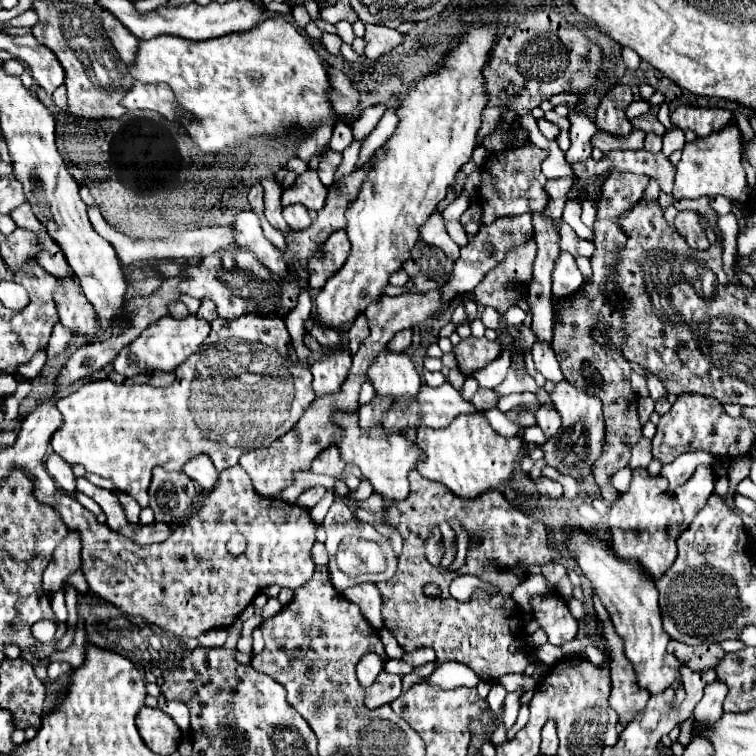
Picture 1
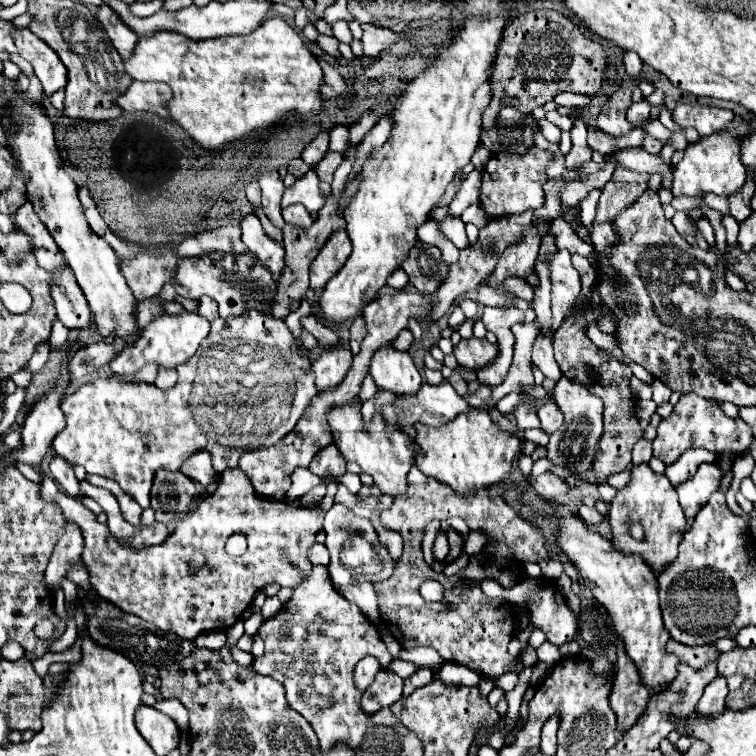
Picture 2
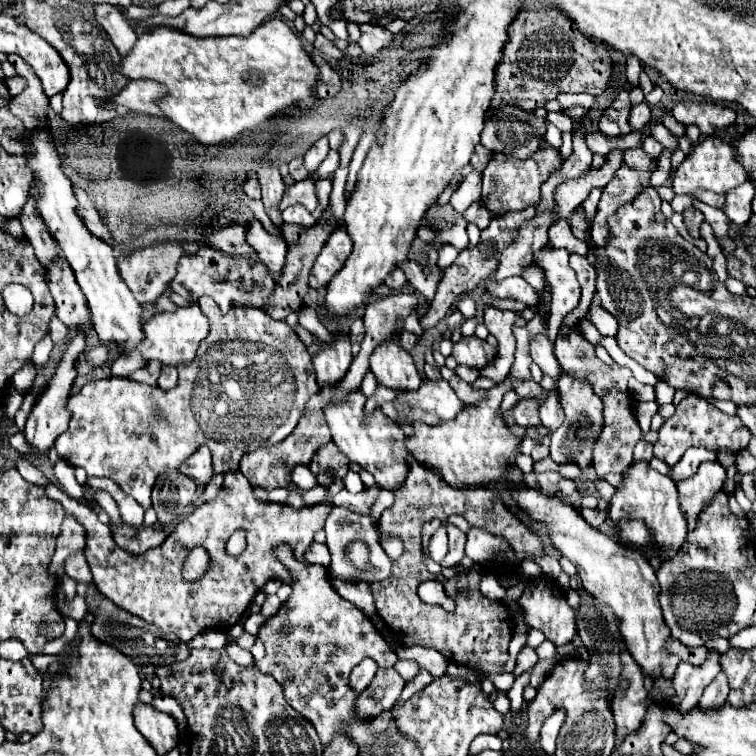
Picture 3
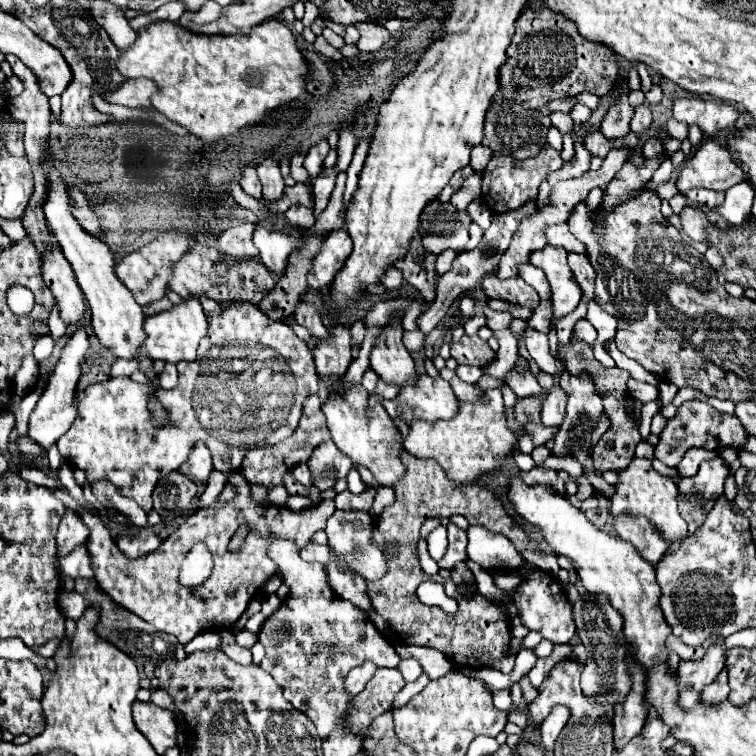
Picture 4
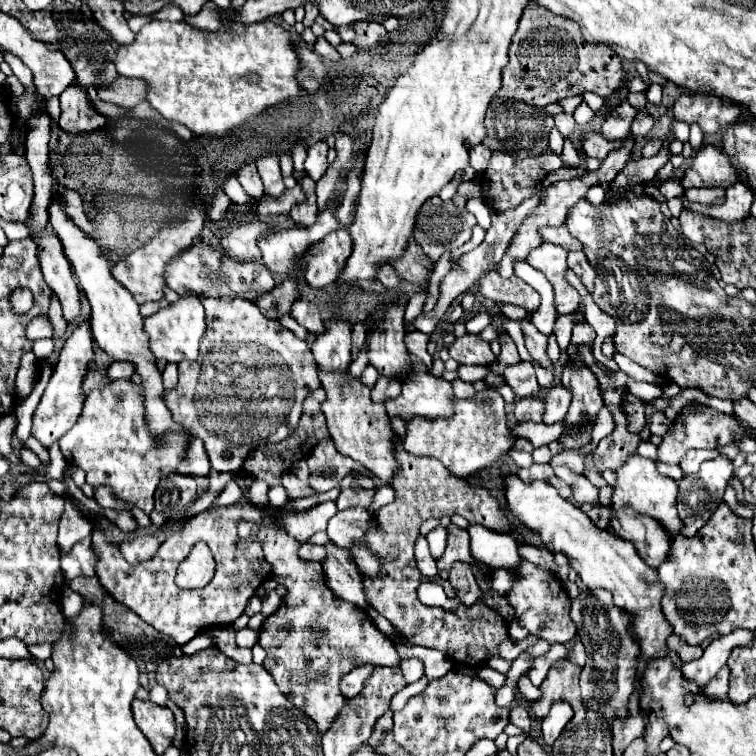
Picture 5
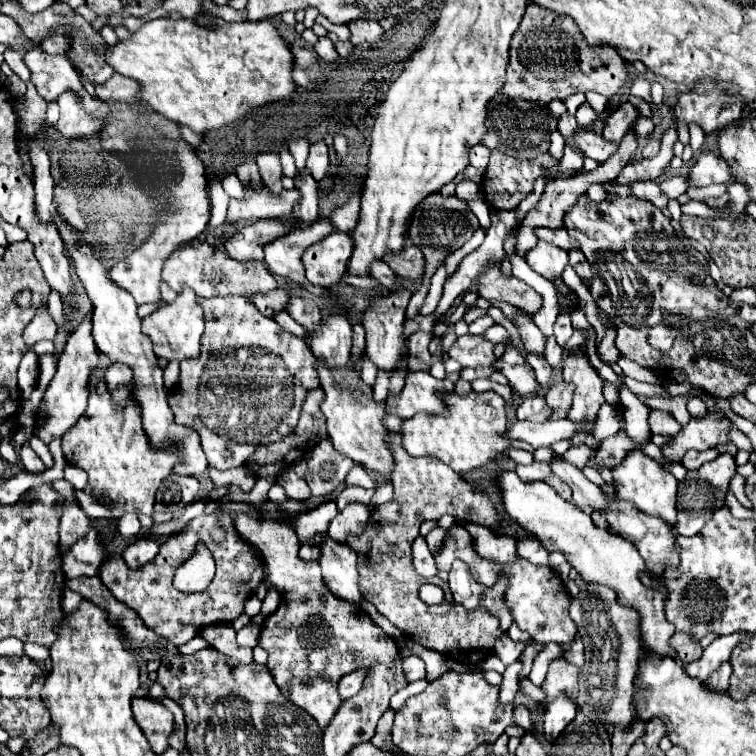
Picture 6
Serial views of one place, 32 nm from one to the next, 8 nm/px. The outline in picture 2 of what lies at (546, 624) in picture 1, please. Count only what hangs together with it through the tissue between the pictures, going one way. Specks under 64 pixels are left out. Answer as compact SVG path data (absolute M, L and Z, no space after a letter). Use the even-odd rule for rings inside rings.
M548 584L546 588L548 590L542 590L536 596L528 598L530 622L546 634L548 642L562 646L564 642L574 640L578 632L578 620L570 612L566 598L554 590L556 586Z

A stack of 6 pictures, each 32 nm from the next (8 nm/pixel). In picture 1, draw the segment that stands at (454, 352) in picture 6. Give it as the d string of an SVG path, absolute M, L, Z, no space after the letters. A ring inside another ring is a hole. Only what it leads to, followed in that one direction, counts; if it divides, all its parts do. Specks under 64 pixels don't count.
M466 338L460 340L458 346L454 346L458 370L466 376L474 374L476 370L486 368L492 360L496 360L502 352L502 346L498 340L488 340L488 338Z

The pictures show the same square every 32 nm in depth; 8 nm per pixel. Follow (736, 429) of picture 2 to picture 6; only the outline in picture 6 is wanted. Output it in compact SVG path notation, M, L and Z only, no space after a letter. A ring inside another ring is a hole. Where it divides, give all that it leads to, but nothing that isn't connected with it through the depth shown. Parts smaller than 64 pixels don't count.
M706 412L702 418L690 416L690 422L686 426L680 426L680 432L670 436L670 442L666 442L660 450L664 460L668 462L680 462L684 458L686 450L706 450L716 448L718 444L726 444L728 432L734 428L734 424L720 412Z

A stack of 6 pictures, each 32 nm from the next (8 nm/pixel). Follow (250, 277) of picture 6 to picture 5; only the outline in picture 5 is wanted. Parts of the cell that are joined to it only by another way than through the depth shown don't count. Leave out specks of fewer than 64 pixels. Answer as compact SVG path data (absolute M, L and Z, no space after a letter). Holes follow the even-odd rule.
M204 244L192 246L188 252L182 252L172 264L168 264L168 282L166 282L176 294L184 296L186 292L192 292L196 296L212 296L212 298L224 298L224 296L240 296L246 300L256 300L256 296L270 292L276 282L268 268L260 262L236 262L230 256L224 256L222 250Z

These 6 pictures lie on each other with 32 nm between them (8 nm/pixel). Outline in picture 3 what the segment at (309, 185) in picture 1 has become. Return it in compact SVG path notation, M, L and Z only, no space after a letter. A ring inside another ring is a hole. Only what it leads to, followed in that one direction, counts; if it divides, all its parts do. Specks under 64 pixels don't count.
M312 174L306 180L300 180L294 186L286 188L284 198L280 202L280 210L288 208L290 204L302 204L310 212L314 212L318 208L320 200L318 200L318 194L316 194L316 178Z

